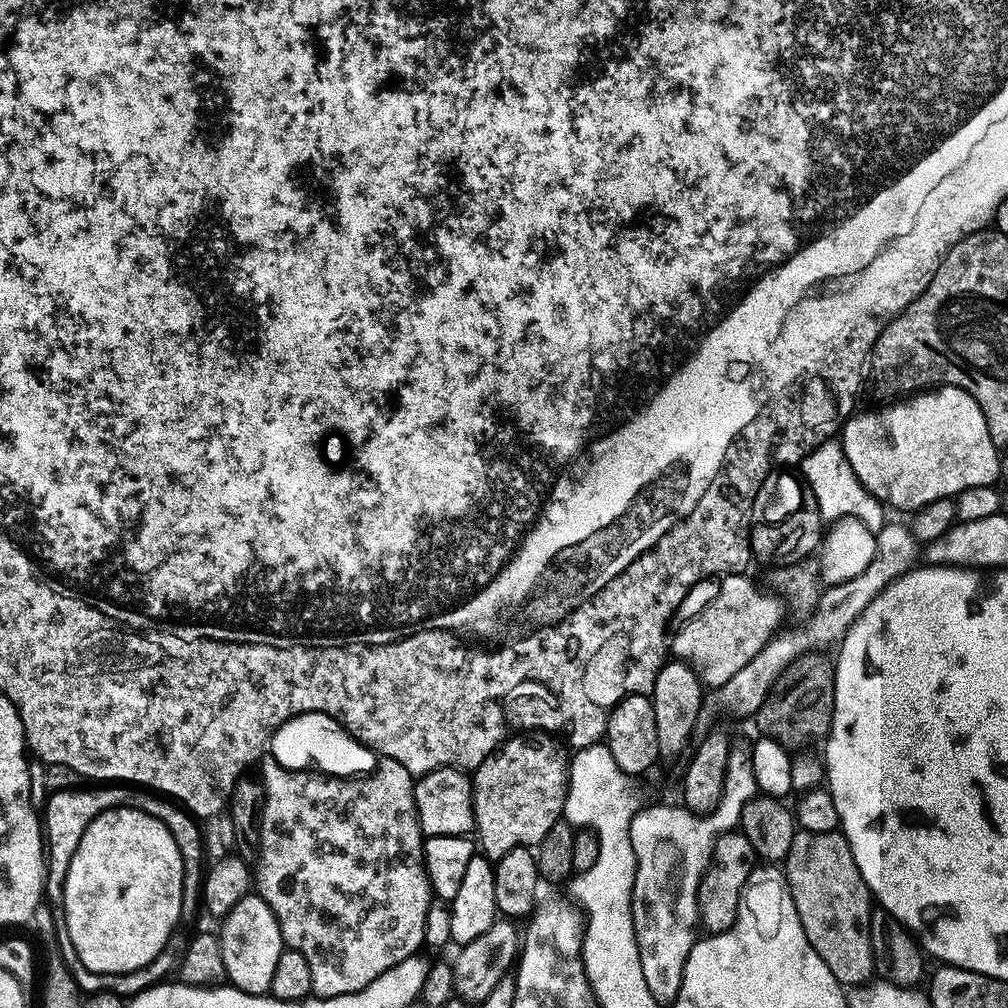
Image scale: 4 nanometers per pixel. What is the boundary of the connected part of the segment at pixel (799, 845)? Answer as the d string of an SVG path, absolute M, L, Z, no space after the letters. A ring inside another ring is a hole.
M797 831L794 842L790 842L787 858L782 862L782 871L790 886L790 894L794 898L794 906L798 910L798 918L802 922L802 930L806 930L806 938L810 938L810 946L818 950L818 958L826 962L828 974L836 979L837 985L859 986L869 983L874 976L874 957L870 942L870 918L874 907L874 897L868 891L866 882L858 870L858 862L854 862L854 854L850 850L850 842L844 833Z

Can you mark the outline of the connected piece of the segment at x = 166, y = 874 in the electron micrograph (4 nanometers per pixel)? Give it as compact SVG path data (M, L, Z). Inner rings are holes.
M108 808L105 812L98 812L97 816L86 826L86 830L76 841L74 858L70 858L69 869L66 870L64 884L64 916L63 931L68 932L68 940L72 943L71 951L76 954L79 964L86 966L86 970L101 972L102 974L121 975L123 972L133 972L150 962L157 960L165 951L168 939L180 920L180 911L184 908L184 856L180 853L181 841L158 818L146 814L140 808Z

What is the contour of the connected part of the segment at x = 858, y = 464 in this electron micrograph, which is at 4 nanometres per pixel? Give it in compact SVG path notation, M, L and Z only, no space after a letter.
M945 384L889 404L892 405L881 412L853 414L842 425L846 458L862 486L875 500L889 509L901 508L905 514L911 514L935 500L954 498L970 486L995 485L999 481L1001 453L992 440L978 402L966 394L966 390Z

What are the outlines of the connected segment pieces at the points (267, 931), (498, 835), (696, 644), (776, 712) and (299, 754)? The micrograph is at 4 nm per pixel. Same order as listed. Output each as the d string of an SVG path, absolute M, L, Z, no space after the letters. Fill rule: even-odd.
M258 894L243 896L223 917L224 924L218 931L220 953L224 963L224 975L227 983L250 995L270 993L270 982L274 978L274 969L278 967L278 958L286 951L282 930L266 902Z
M541 731L523 738L509 738L495 754L474 769L471 777L472 801L476 806L474 832L475 835L480 835L479 851L489 860L495 862L510 850L539 844L542 838L546 838L546 834L550 834L555 824L561 823L569 787L570 756L568 752L564 753L565 745L560 745L556 740L559 739L555 735Z
M744 574L723 577L719 581L721 584L716 597L693 620L686 621L676 637L671 637L671 655L673 652L677 661L692 668L701 685L709 689L729 682L742 666L746 666L772 640L781 627L781 601L767 591L760 592L759 586L748 578Z
M815 650L797 656L796 660L777 678L775 688L754 715L754 722L761 728L759 731L763 735L792 745L800 744L804 739L812 740L819 734L819 722L804 719L819 710L820 696L831 698L836 689L836 670L833 661L829 657L827 660L826 657L819 655L822 654ZM787 716L792 720L784 720Z
M318 711L288 719L270 739L268 750L286 769L315 770L324 776L338 776L344 779L367 775L375 771L378 764L378 757L371 748L354 739L336 719Z

